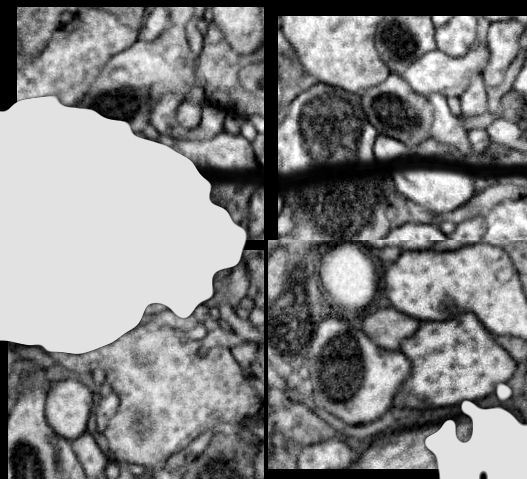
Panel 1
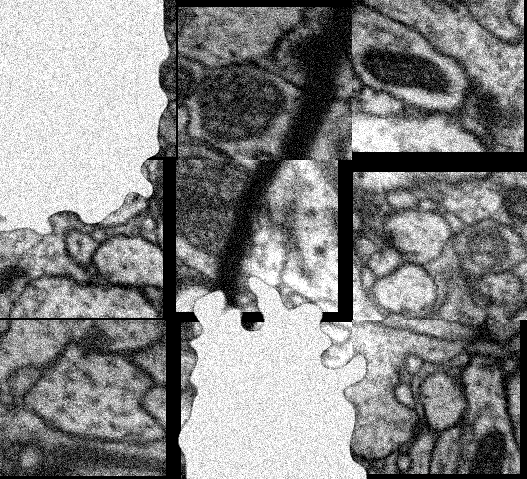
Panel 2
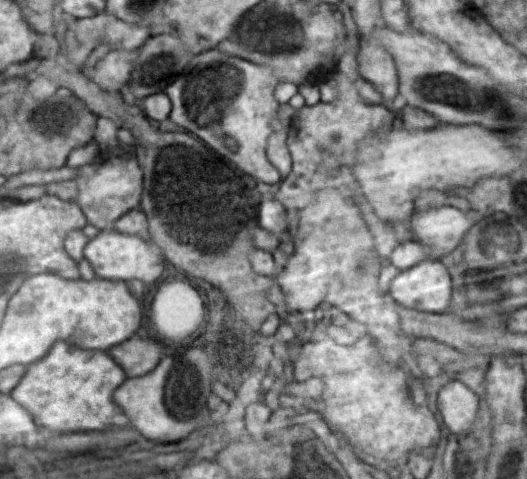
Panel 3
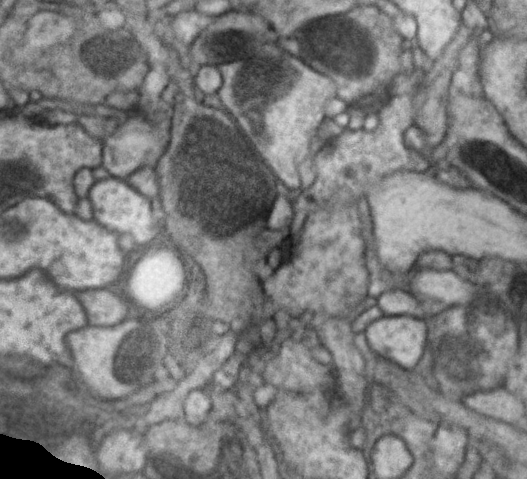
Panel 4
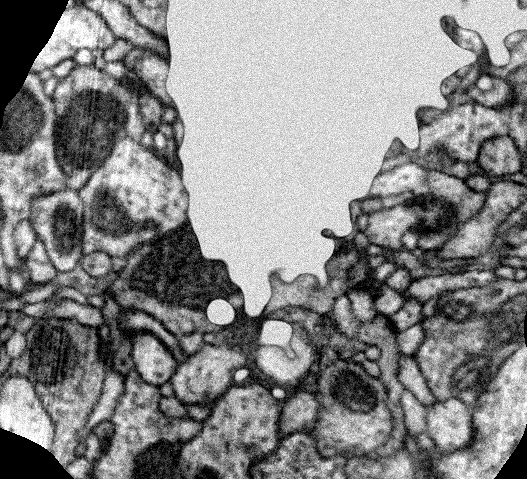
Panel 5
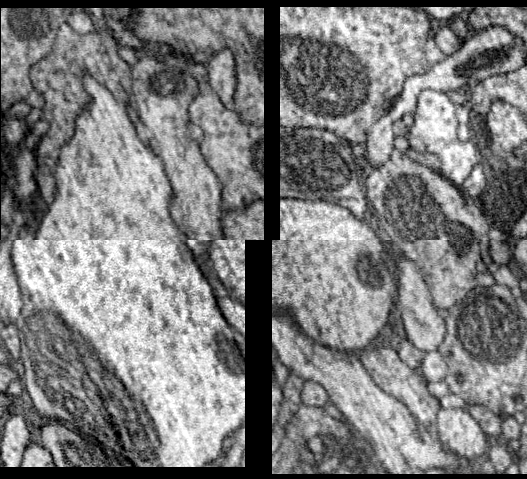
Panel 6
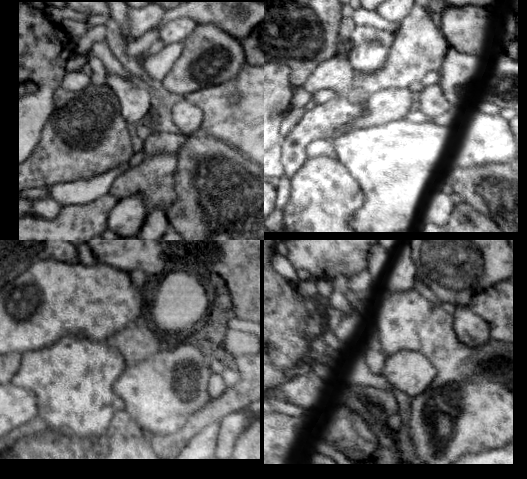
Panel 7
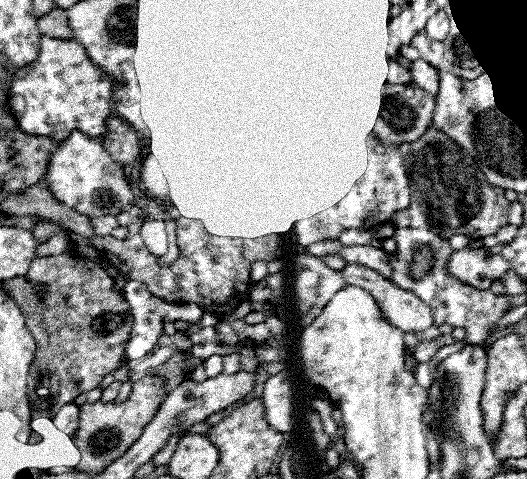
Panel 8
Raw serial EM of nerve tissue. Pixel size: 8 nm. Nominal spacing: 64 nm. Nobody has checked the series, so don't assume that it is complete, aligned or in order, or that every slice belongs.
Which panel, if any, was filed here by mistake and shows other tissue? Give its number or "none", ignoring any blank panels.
6

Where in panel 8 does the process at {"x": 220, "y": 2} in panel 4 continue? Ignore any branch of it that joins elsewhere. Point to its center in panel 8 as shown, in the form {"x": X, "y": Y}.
{"x": 421, "y": 74}

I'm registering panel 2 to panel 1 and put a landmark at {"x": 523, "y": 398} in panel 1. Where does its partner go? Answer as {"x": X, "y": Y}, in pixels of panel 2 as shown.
{"x": 20, "y": 432}

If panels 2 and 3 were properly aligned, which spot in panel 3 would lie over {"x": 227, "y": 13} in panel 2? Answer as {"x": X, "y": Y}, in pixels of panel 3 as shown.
{"x": 203, "y": 0}

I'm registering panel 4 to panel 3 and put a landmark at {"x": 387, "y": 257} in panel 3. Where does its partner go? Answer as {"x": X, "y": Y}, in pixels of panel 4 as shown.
{"x": 374, "y": 297}

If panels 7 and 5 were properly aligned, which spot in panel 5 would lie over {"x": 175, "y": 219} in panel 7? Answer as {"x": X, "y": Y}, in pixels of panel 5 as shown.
{"x": 182, "y": 328}

